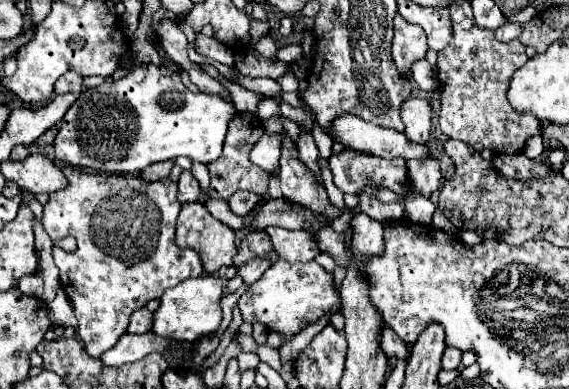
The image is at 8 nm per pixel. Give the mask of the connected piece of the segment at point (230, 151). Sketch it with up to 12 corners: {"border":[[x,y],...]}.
{"border":[[237,113],[223,155],[207,165],[207,195],[267,195],[271,175],[249,161],[255,115]]}

